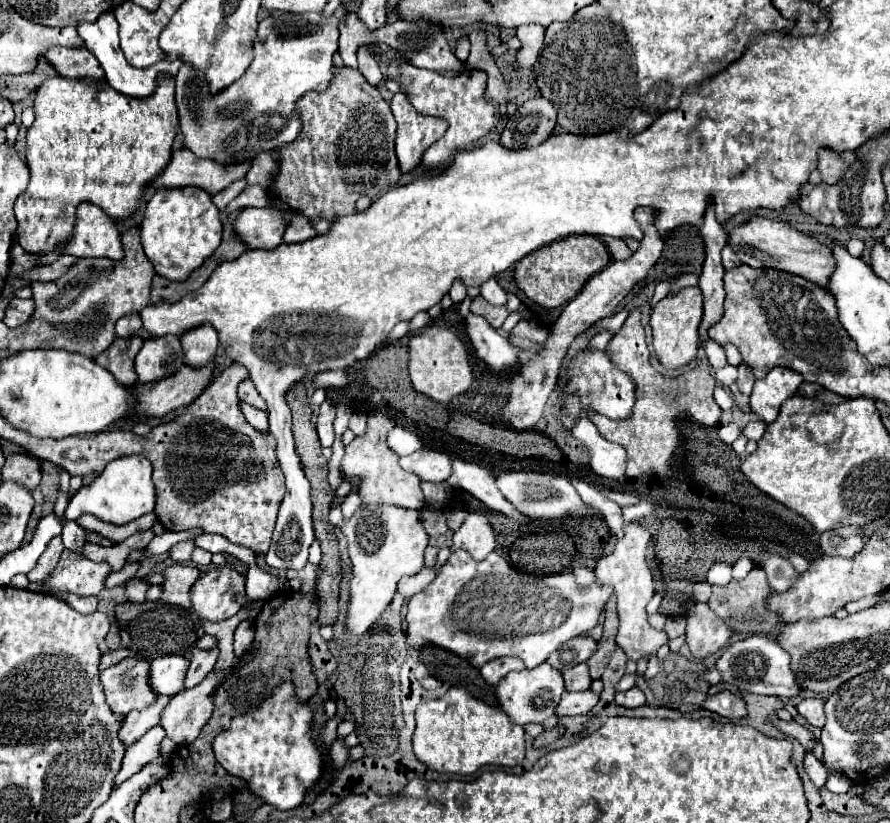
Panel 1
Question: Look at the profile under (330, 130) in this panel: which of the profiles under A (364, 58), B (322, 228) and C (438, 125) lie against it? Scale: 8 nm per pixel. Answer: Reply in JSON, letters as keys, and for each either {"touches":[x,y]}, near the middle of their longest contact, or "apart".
{"A":{"touches":[365,78]},"B":{"touches":[323,216]},"C":{"touches":[394,140]}}

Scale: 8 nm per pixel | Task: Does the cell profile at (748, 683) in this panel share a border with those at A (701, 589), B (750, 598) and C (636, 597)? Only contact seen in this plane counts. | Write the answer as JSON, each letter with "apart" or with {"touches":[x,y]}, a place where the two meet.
{"A":"apart","B":{"touches":[756,633]},"C":"apart"}

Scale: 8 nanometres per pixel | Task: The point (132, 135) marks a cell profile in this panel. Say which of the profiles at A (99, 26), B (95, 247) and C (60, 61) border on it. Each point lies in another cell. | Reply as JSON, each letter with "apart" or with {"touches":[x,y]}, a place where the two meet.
{"A":{"touches":[137,97]},"B":{"touches":[75,220]},"C":{"touches":[79,77]}}

